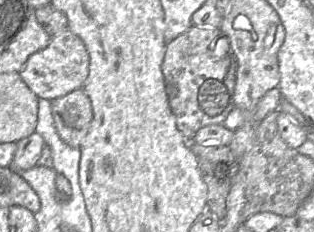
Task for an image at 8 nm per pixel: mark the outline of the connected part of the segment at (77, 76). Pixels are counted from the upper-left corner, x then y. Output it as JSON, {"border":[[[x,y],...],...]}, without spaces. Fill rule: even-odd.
{"border":[[[68,28],[51,38],[42,50],[32,54],[19,71],[21,79],[38,97],[52,101],[83,87],[89,73],[89,54],[83,41]]]}

